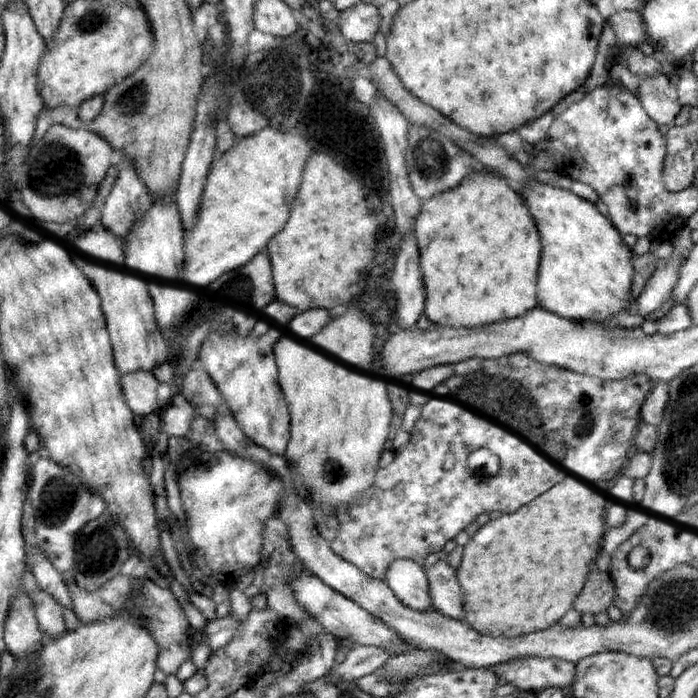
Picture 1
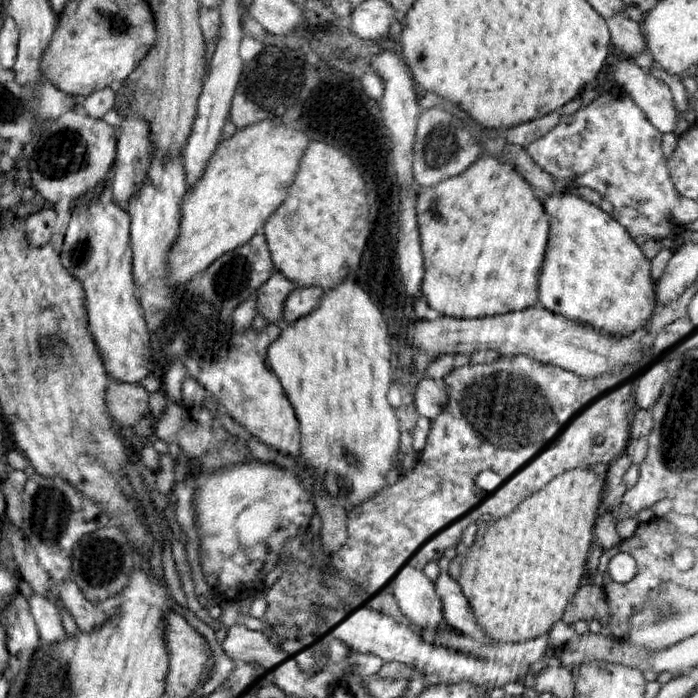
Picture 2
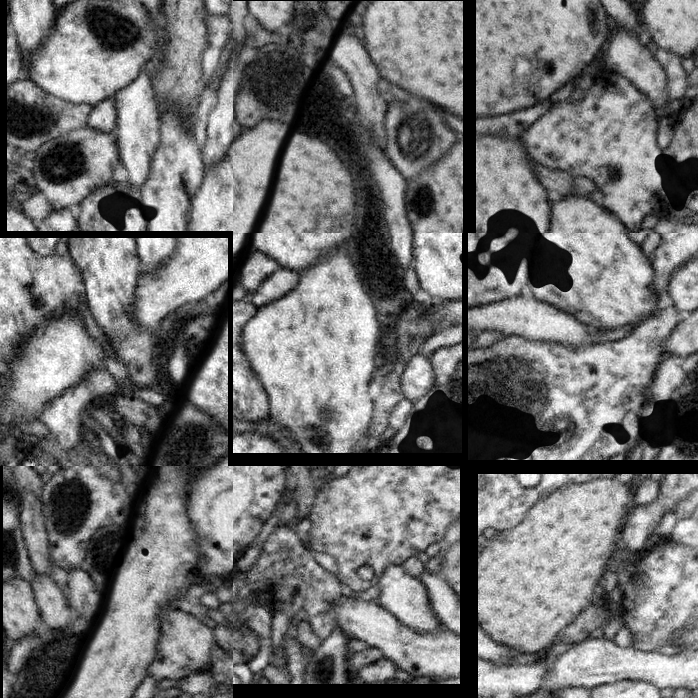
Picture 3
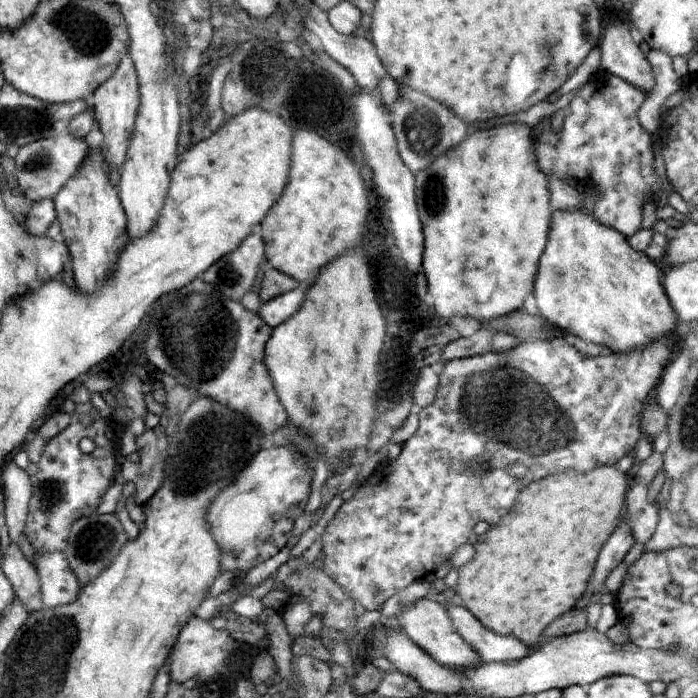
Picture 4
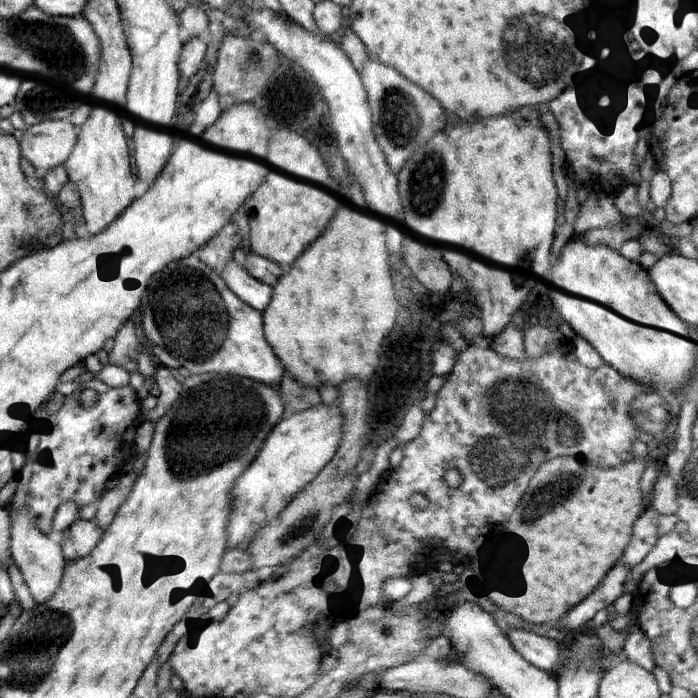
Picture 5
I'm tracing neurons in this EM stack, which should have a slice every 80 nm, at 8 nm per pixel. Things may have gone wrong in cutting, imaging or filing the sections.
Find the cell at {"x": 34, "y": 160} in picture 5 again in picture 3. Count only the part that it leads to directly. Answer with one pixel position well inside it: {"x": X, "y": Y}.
{"x": 66, "y": 170}

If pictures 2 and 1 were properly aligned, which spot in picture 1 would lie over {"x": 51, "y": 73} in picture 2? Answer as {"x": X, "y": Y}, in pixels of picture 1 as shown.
{"x": 35, "y": 89}

